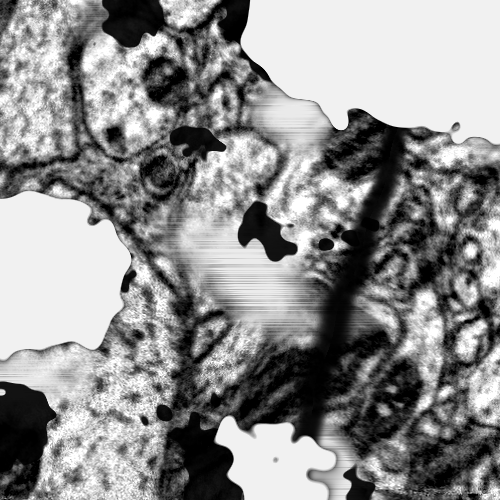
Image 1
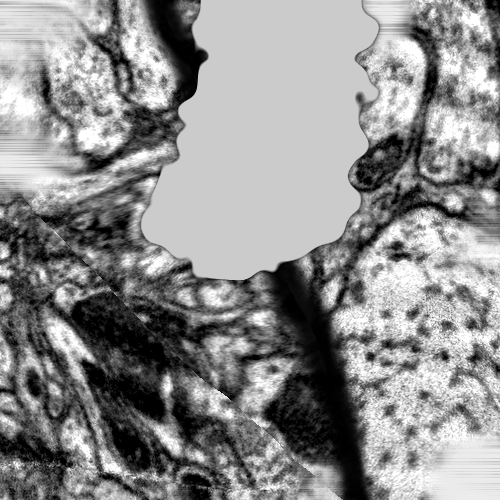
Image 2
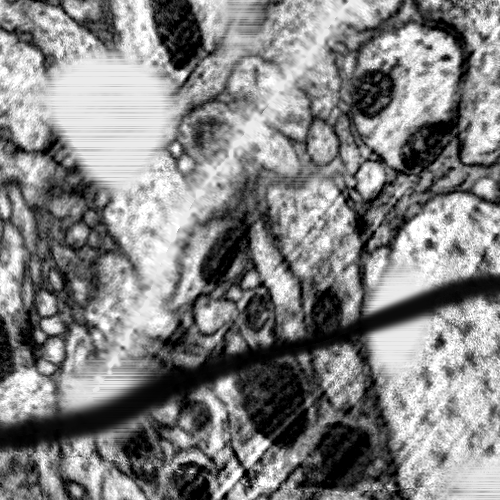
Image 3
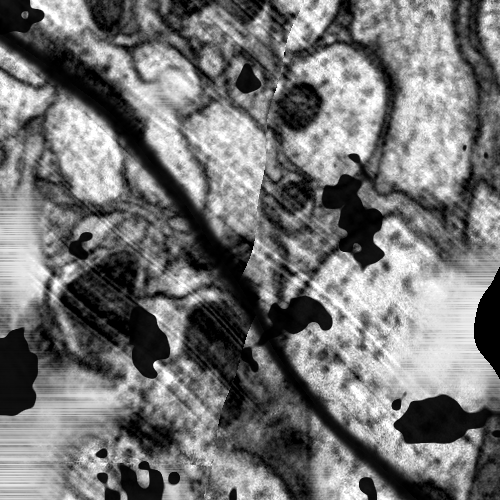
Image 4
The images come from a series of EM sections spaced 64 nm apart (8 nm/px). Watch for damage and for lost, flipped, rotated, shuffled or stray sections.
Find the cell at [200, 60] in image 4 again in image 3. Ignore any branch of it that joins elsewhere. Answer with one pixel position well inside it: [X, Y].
[286, 109]

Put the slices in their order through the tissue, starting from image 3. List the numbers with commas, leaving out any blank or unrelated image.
3, 2, 1, 4

